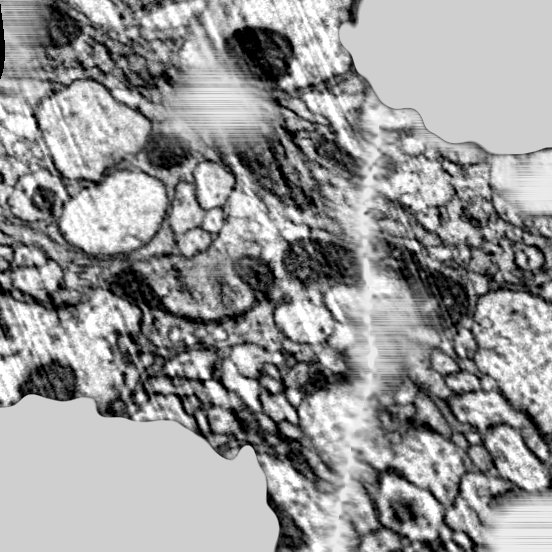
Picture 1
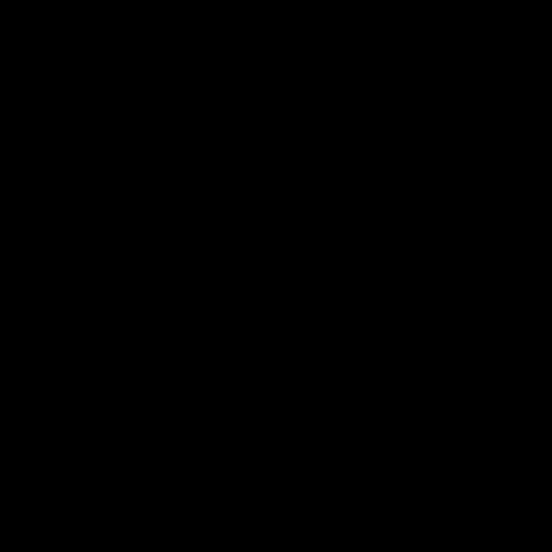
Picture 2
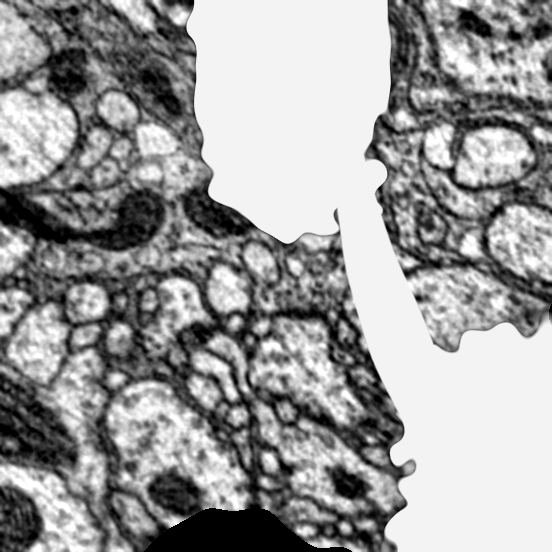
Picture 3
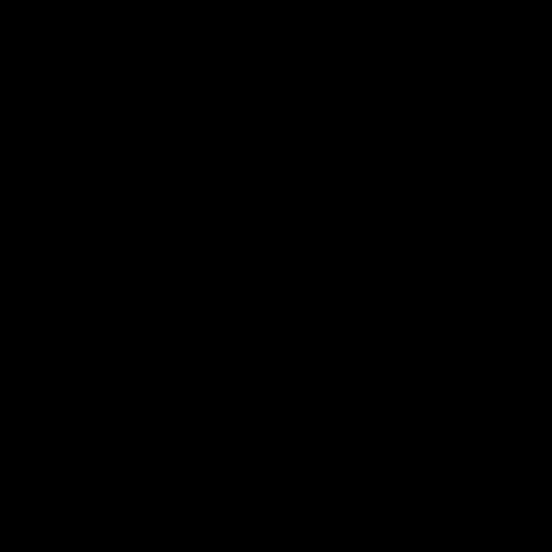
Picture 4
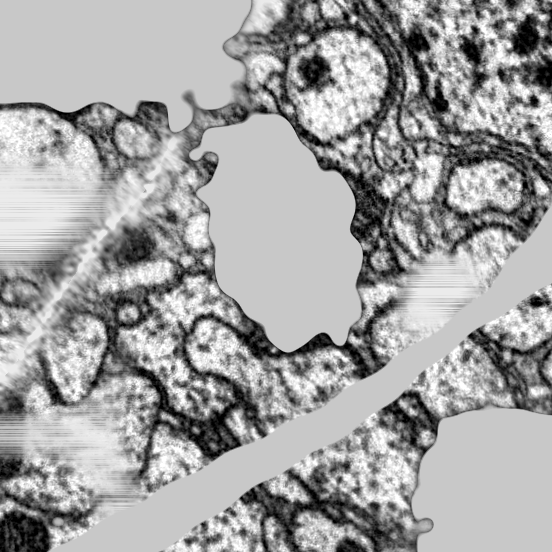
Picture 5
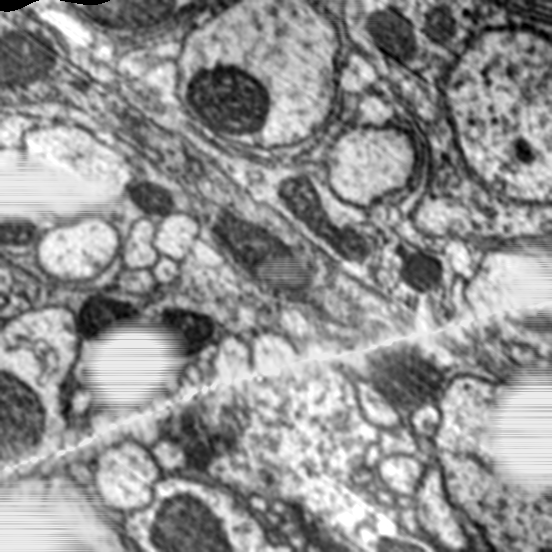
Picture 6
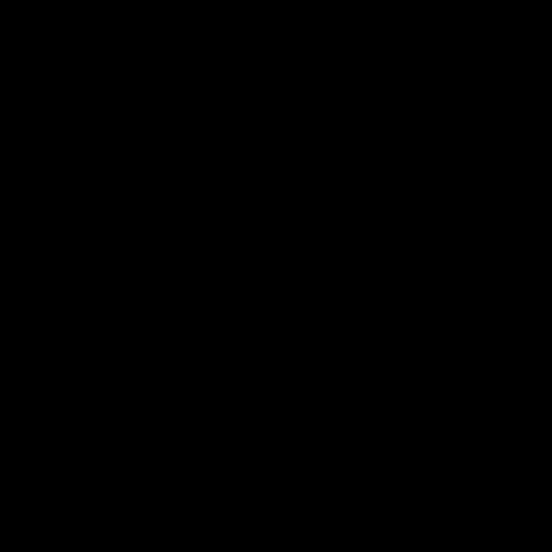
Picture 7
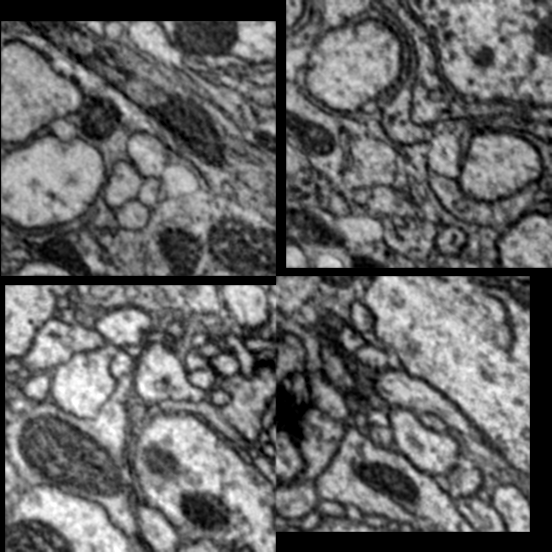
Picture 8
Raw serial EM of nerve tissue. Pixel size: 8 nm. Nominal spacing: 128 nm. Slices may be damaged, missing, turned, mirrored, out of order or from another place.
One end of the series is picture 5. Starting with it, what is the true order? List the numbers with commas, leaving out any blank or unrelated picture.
5, 3, 8, 1, 6

